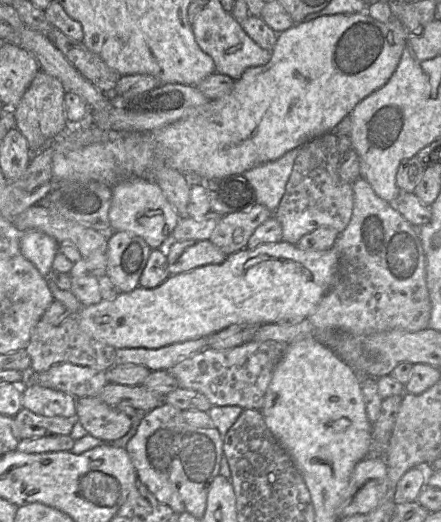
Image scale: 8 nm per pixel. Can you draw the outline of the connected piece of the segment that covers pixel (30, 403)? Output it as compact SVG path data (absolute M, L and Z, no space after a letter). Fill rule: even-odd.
M36 384L22 387L22 407L37 415L74 419L76 402L77 399L74 396L62 391Z

